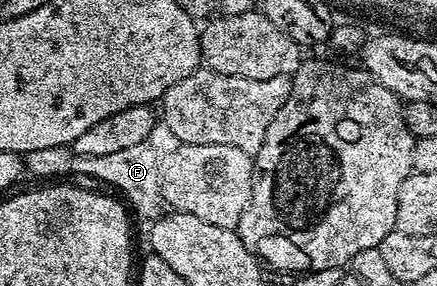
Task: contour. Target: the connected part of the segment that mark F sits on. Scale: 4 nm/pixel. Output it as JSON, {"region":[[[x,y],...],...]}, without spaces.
{"region":[[[156,123],[153,130],[149,130],[149,136],[145,138],[145,142],[137,142],[137,146],[128,146],[125,150],[117,150],[114,154],[104,154],[102,158],[85,158],[79,156],[76,152],[72,152],[70,147],[49,146],[45,150],[33,150],[23,156],[23,166],[28,173],[31,172],[35,176],[55,176],[51,178],[71,178],[75,176],[88,176],[91,180],[100,180],[108,189],[114,190],[129,205],[130,211],[135,212],[141,219],[146,222],[154,222],[164,215],[165,205],[163,203],[163,195],[161,194],[161,170],[165,166],[165,158],[169,158],[169,154],[173,154],[173,150],[177,150],[180,146],[178,138],[173,134],[173,130],[169,130],[169,126],[163,123]]]}

